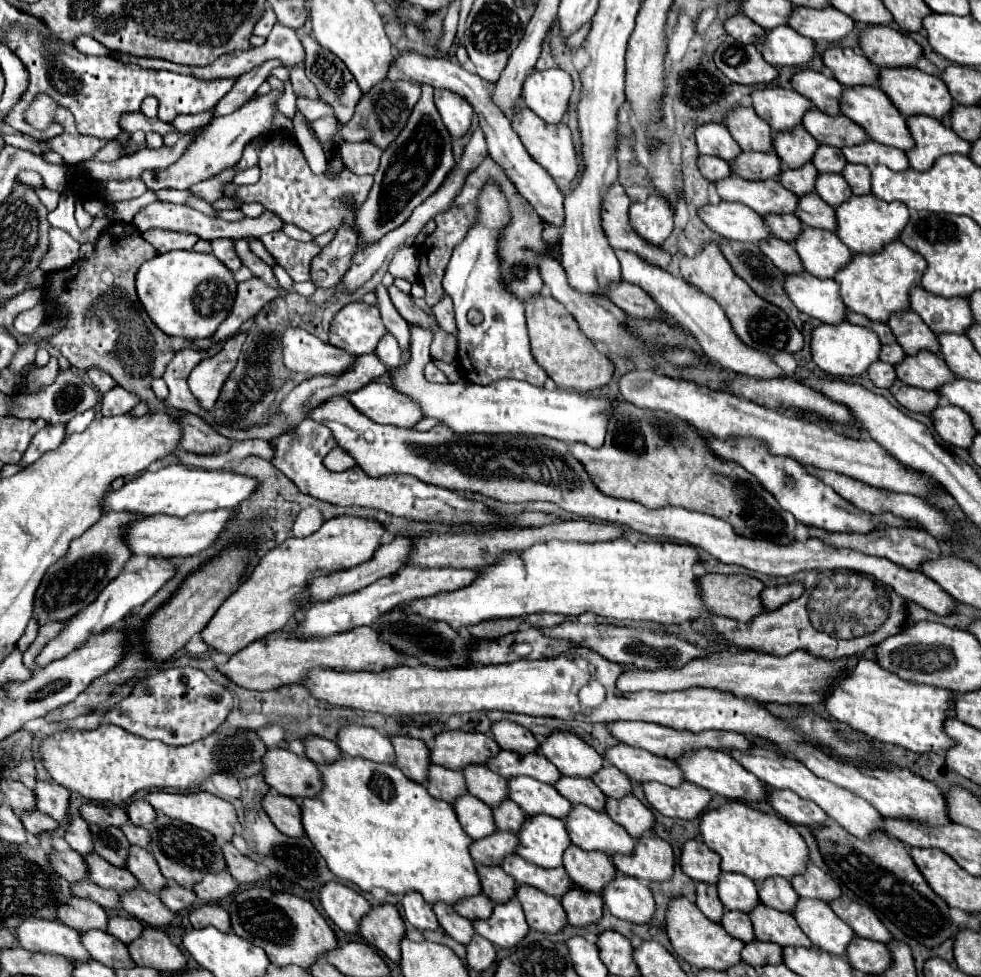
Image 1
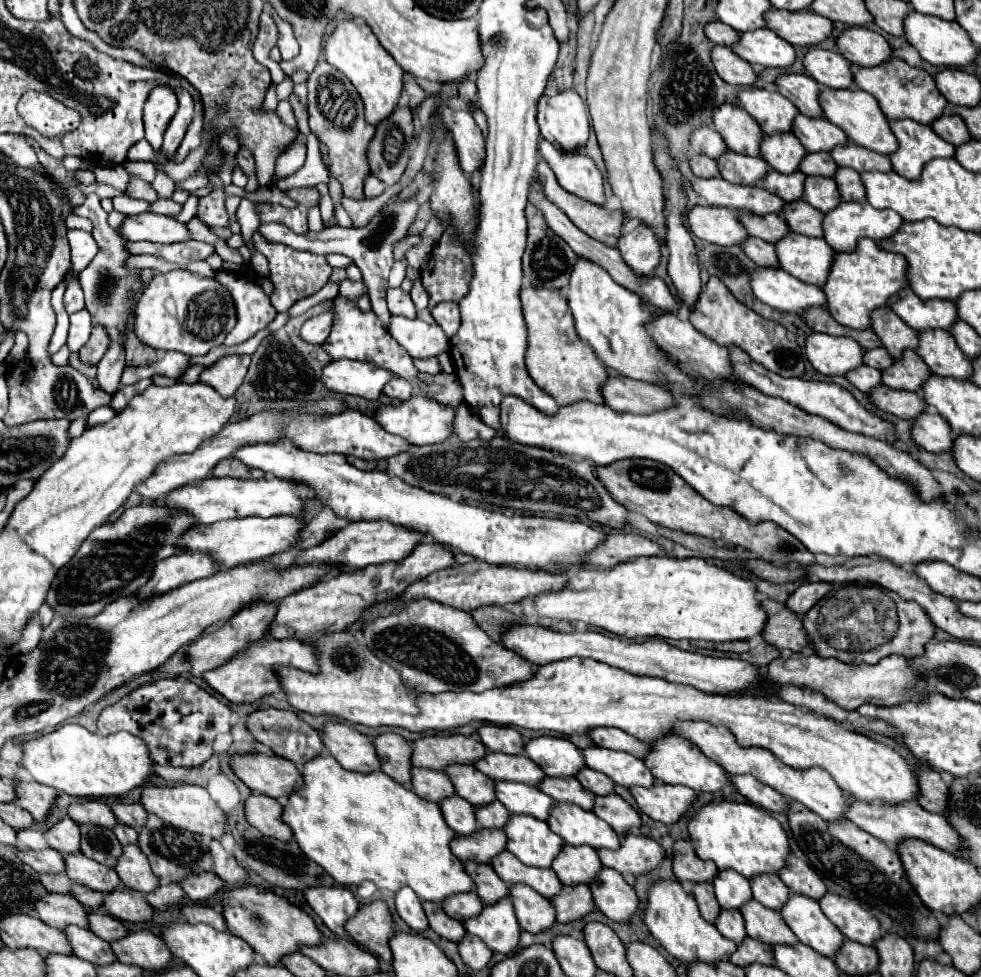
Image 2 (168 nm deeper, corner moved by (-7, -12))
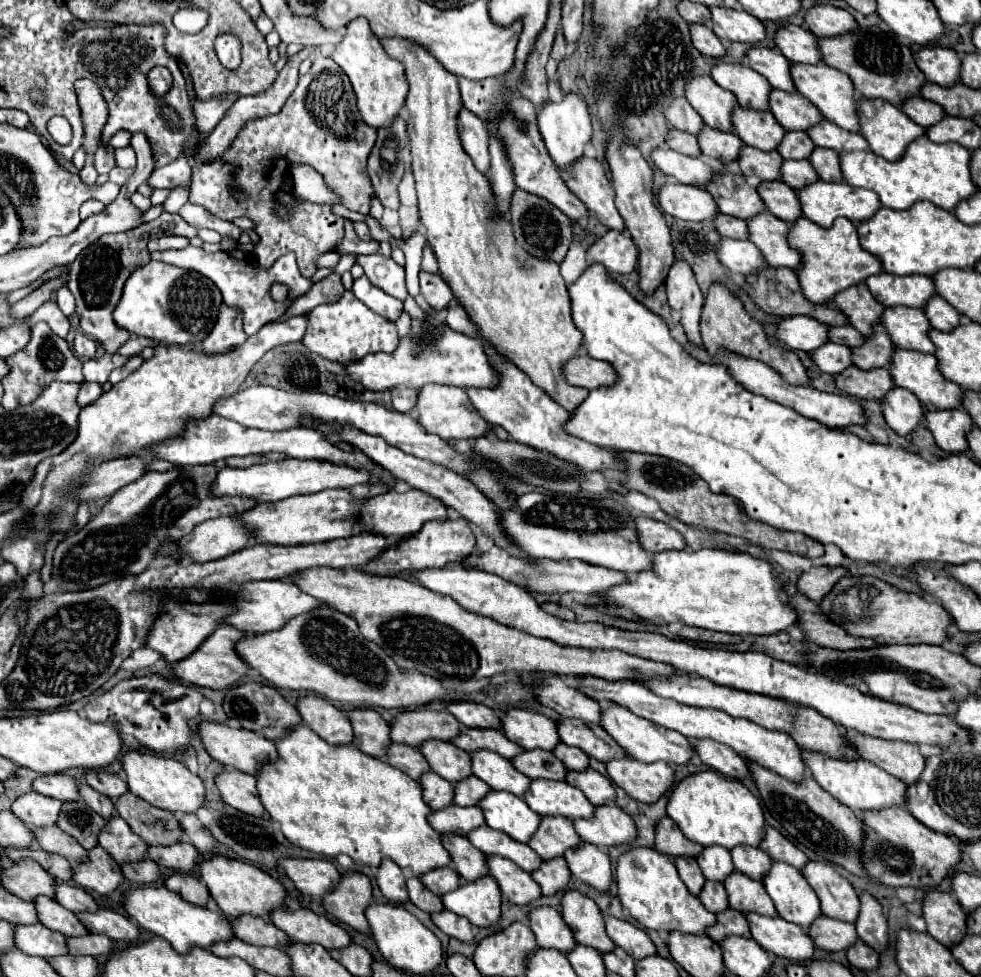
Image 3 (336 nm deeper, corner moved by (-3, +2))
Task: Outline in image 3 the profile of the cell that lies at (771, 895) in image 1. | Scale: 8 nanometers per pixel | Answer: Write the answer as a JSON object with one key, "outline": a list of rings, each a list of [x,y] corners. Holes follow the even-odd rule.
{"outline":[[[736,846],[732,848],[732,862],[734,868],[744,872],[746,876],[754,878],[754,880],[762,880],[764,872],[768,872],[772,860],[768,858],[768,854],[760,848],[748,848],[748,846]]]}

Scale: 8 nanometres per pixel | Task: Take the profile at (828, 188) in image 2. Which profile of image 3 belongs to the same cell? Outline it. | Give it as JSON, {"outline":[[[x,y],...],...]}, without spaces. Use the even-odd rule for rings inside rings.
{"outline":[[[784,160],[780,166],[780,180],[796,190],[816,182],[818,176],[812,172],[812,164],[808,164],[808,160]]]}

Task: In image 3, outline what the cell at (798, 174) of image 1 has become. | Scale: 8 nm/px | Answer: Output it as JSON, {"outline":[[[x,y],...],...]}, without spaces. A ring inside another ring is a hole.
{"outline":[[[744,146],[736,162],[740,164],[744,176],[758,176],[760,180],[778,180],[782,156],[776,150],[762,152],[752,146]]]}

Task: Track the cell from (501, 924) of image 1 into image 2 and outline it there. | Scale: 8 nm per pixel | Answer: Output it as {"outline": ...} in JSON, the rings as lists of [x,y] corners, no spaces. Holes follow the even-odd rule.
{"outline":[[[504,898],[492,906],[484,906],[480,916],[464,920],[464,928],[468,934],[478,936],[490,950],[504,956],[512,954],[518,948],[522,932],[510,898]]]}

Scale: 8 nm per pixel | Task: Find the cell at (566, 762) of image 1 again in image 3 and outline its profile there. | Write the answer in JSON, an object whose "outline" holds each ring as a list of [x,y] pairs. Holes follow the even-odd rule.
{"outline":[[[508,708],[502,716],[502,730],[508,740],[520,744],[524,750],[552,750],[560,738],[556,732],[556,722],[526,708]]]}

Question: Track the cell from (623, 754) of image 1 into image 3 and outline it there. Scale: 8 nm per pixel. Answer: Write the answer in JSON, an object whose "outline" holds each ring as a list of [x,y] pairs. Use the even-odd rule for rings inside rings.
{"outline":[[[558,718],[556,728],[564,744],[580,748],[590,758],[596,758],[600,762],[626,758],[626,752],[600,728],[600,724],[590,724],[576,718]]]}

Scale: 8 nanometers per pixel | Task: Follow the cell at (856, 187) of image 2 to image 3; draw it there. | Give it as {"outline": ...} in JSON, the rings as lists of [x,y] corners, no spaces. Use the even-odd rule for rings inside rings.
{"outline":[[[814,148],[808,160],[822,180],[828,180],[828,182],[840,182],[842,180],[840,162],[838,162],[836,152],[832,152],[828,148]]]}

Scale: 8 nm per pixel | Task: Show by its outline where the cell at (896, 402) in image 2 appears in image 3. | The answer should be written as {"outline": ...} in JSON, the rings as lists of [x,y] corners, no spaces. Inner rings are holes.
{"outline":[[[850,366],[836,376],[836,388],[844,394],[866,398],[866,400],[882,400],[888,390],[894,388],[886,368],[860,370]]]}

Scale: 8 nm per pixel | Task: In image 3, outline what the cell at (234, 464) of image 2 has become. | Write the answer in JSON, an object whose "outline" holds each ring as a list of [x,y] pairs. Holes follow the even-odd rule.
{"outline":[[[252,454],[252,456],[246,456],[246,458],[226,458],[226,464],[234,466],[234,468],[248,468],[248,466],[254,466],[254,464],[264,464],[264,462],[282,460],[282,458],[286,458],[286,454],[264,454],[264,456]]]}

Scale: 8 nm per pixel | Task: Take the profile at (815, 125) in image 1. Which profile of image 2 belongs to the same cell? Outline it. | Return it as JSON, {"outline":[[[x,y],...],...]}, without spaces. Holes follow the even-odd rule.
{"outline":[[[798,114],[792,132],[808,152],[830,152],[836,146],[848,144],[848,136],[826,118],[808,118]]]}

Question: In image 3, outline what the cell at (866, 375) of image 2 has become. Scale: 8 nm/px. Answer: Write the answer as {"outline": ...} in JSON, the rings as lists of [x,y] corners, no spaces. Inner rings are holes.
{"outline":[[[826,342],[820,348],[816,348],[810,354],[812,362],[826,374],[840,374],[844,368],[848,368],[852,364],[850,358],[850,348],[842,346],[842,344],[834,344],[834,342]]]}

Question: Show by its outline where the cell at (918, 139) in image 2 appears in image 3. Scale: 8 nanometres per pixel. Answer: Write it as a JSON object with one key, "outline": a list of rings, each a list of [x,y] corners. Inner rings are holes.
{"outline":[[[858,98],[858,100],[856,100],[856,112],[858,112],[858,120],[860,120],[860,132],[862,132],[862,136],[866,138],[870,150],[872,150],[874,154],[890,160],[890,162],[898,160],[898,158],[904,154],[906,146],[908,146],[914,138],[926,134],[926,130],[920,128],[916,122],[910,122],[908,116],[904,116],[904,112],[900,112],[900,108],[896,108],[896,106],[892,106],[892,104],[884,102],[884,100]]]}

